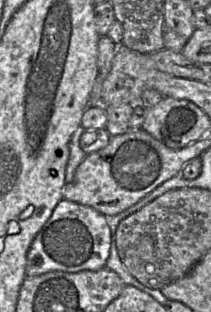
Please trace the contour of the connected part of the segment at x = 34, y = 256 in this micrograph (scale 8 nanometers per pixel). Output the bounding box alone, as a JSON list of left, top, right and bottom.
[26,199,111,277]

